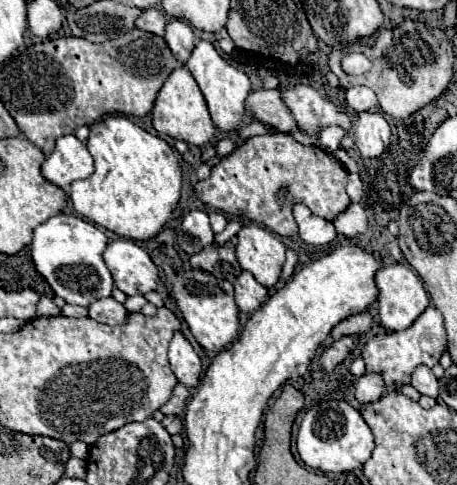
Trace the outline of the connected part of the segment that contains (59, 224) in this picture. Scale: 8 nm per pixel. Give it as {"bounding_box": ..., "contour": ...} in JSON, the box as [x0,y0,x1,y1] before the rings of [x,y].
{"bounding_box":[31,214,113,306],"contour":[[[57,214],[45,224],[35,228],[31,256],[39,274],[49,282],[55,296],[67,304],[89,306],[99,298],[107,298],[113,292],[113,276],[103,262],[103,250],[107,248],[107,236],[87,220],[73,214]]]}

